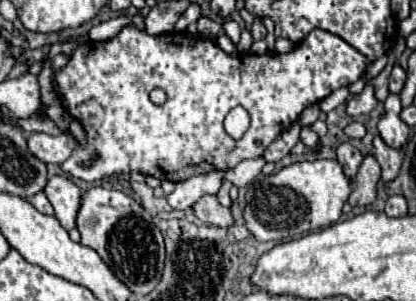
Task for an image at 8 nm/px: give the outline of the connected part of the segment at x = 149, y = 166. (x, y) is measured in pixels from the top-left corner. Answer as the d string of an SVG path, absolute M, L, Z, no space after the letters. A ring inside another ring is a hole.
M125 26L115 38L107 42L81 44L71 54L67 66L53 74L63 106L75 120L81 122L87 134L87 146L75 148L69 160L61 164L61 168L87 182L101 180L113 172L129 174L133 170L173 182L187 180L189 176L205 174L211 170L229 170L241 160L261 158L265 148L299 118L303 108L321 102L327 94L341 86L353 84L361 78L363 70L365 56L361 52L349 46L343 38L319 28L301 40L289 54L269 52L263 56L229 56L215 42L201 36L191 36L185 32L149 36L139 28ZM153 88L165 90L165 104L155 106L149 100L149 92ZM237 104L249 112L251 126L243 138L233 140L225 132L223 120Z

